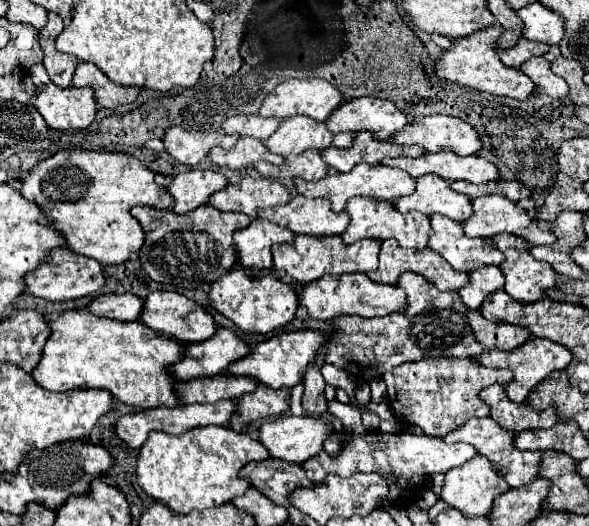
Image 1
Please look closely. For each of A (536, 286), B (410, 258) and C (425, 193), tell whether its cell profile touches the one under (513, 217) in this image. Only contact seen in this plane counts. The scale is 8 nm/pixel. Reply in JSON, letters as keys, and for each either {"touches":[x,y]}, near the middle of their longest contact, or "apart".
{"A":{"touches":[513,236]},"B":"apart","C":{"touches":[472,212]}}

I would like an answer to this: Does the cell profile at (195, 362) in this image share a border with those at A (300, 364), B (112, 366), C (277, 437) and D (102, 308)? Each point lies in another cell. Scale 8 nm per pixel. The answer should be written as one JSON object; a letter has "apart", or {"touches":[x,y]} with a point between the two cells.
{"A":{"touches":[238,359]},"B":{"touches":[176,363]},"C":"apart","D":"apart"}

